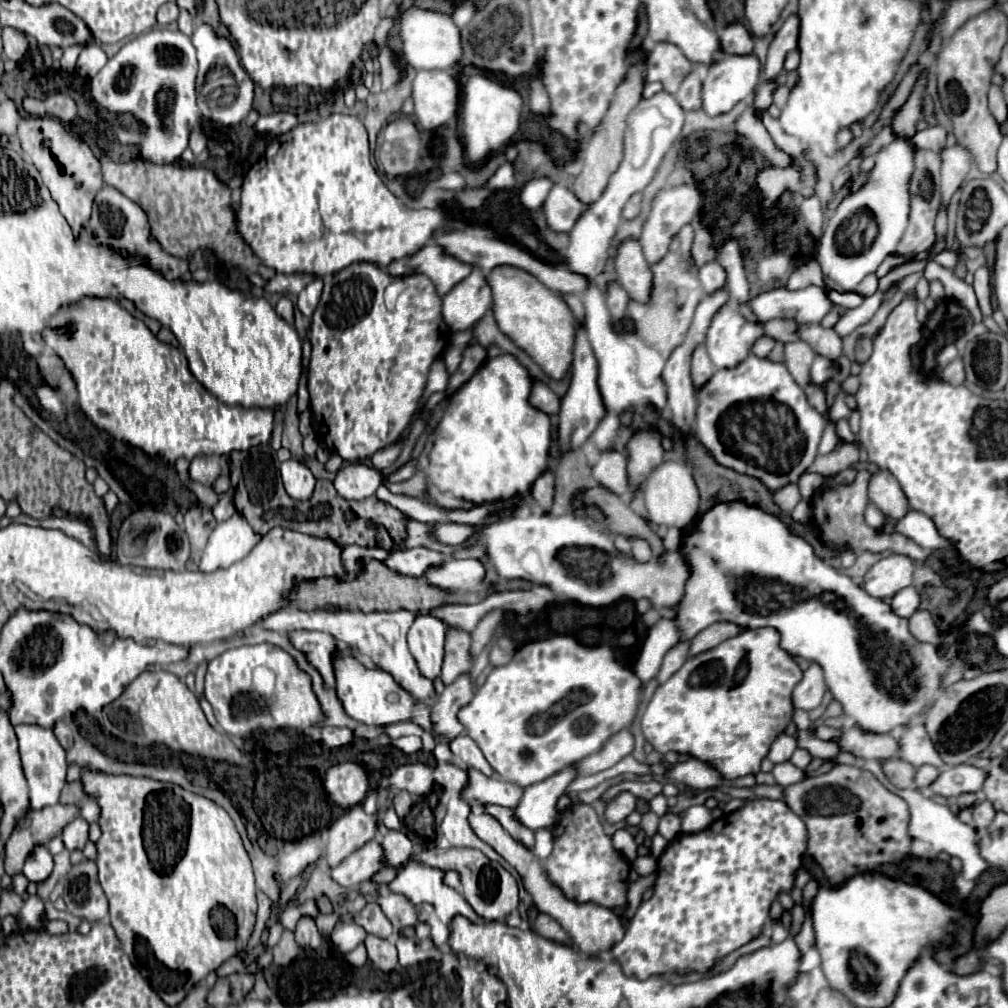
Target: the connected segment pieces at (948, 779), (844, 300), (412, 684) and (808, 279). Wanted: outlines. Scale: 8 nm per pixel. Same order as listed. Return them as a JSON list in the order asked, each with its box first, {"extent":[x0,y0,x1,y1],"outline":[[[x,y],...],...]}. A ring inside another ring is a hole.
[{"extent":[928,764,986,798],"outline":[[[960,764],[954,768],[944,770],[930,786],[928,790],[932,794],[940,794],[946,798],[960,796],[964,792],[978,792],[982,788],[982,782],[986,778],[986,772],[980,768],[974,768],[970,764]]]},{"extent":[828,291,864,309],"outline":[[[830,291],[828,296],[834,305],[842,306],[846,309],[858,307],[864,300],[860,295],[854,294],[853,292],[840,294],[836,291]]]},{"extent":[254,608,438,700],"outline":[[[280,608],[268,616],[264,616],[262,620],[258,620],[254,624],[254,628],[260,630],[274,630],[274,632],[292,632],[292,630],[320,630],[320,632],[328,632],[332,634],[340,646],[350,646],[354,652],[370,656],[372,662],[390,672],[394,676],[394,680],[406,688],[414,698],[418,700],[436,700],[438,694],[434,690],[434,682],[426,676],[422,676],[418,672],[418,664],[414,660],[414,656],[408,650],[406,644],[406,632],[410,628],[414,620],[412,612],[406,610],[398,610],[398,612],[322,612],[322,610],[314,610],[314,612],[304,612],[304,610],[288,610],[288,608]]]},{"extent":[786,260,822,290],"outline":[[[810,260],[808,264],[796,268],[786,284],[788,290],[800,290],[800,288],[808,288],[808,286],[822,286],[822,270],[818,266],[816,260]]]}]

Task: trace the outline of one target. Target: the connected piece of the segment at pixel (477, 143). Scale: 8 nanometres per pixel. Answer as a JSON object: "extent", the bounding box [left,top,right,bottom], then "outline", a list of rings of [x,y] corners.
{"extent":[462,74,522,162],"outline":[[[484,74],[470,76],[462,86],[462,122],[464,122],[462,140],[468,158],[478,162],[490,150],[496,150],[502,144],[506,144],[512,138],[512,134],[518,130],[520,110],[522,110],[522,98],[516,90],[500,86]]]}

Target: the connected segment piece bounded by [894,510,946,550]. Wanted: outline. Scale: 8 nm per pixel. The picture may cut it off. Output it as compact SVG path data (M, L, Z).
M908 510L908 514L896 522L894 530L904 534L906 538L914 540L918 546L922 546L926 550L936 550L946 544L946 540L938 534L934 522L928 516L924 516L922 512Z

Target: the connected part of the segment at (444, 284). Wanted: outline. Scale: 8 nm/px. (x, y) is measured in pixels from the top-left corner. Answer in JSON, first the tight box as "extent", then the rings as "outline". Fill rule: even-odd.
{"extent":[386,244,472,296],"outline":[[[428,244],[412,256],[392,260],[386,266],[386,270],[388,270],[388,274],[392,272],[392,276],[406,276],[406,274],[414,274],[414,272],[426,274],[434,282],[438,296],[444,296],[446,292],[450,292],[450,288],[454,288],[460,280],[464,280],[472,268],[468,264],[462,264],[460,260],[444,254],[444,250],[440,246]]]}

